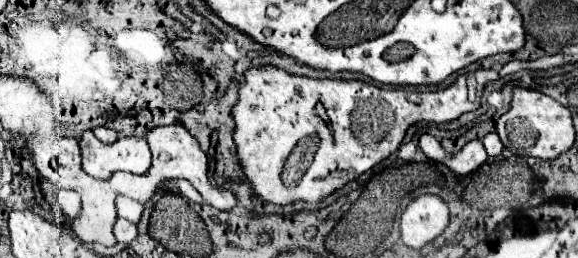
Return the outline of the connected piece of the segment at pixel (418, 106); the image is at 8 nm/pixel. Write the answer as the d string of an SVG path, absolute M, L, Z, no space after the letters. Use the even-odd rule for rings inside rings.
M512 60L503 65L500 70L491 72L491 69L479 69L467 75L460 75L450 87L439 91L411 92L405 89L380 89L376 85L358 81L358 79L310 79L302 75L292 75L276 65L260 65L260 67L250 67L244 73L244 83L240 87L240 99L232 109L234 121L236 121L236 131L234 131L234 141L238 145L238 157L244 165L246 179L250 181L252 189L256 195L260 195L266 203L276 203L276 205L286 205L294 201L320 201L322 197L330 195L332 191L340 189L346 185L350 179L360 177L364 171L372 169L378 165L384 157L388 157L392 151L396 151L406 135L406 129L422 119L436 121L436 123L448 123L458 119L466 111L474 111L480 105L480 96L484 86L492 79L505 77L520 70L545 71L549 69L532 69L532 61ZM474 76L477 81L476 101L468 99L466 91L466 78ZM316 133L320 137L320 147L314 155L314 163L308 167L306 175L296 183L296 187L288 187L282 181L282 169L284 163L294 149L294 145L310 135Z

